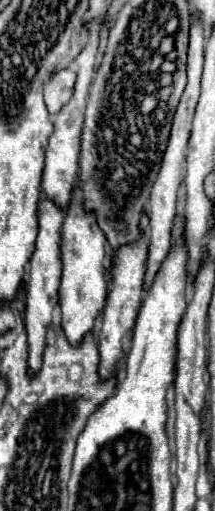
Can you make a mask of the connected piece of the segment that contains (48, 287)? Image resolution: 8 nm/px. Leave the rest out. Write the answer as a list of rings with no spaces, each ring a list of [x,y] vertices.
[[[42,197],[38,203],[38,239],[36,239],[36,249],[30,257],[30,267],[28,267],[28,277],[26,277],[26,331],[28,331],[28,363],[30,371],[38,371],[42,365],[42,349],[46,345],[46,329],[52,325],[52,313],[54,305],[58,303],[58,287],[60,287],[60,271],[62,271],[62,261],[60,261],[60,229],[64,221],[64,211],[60,205],[56,205],[52,199]]]

